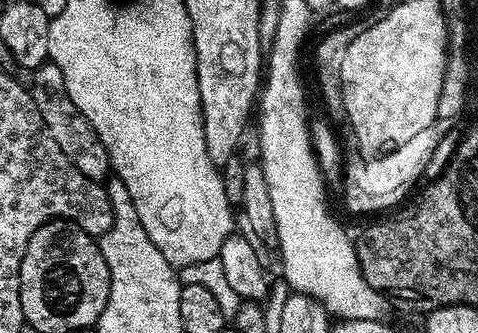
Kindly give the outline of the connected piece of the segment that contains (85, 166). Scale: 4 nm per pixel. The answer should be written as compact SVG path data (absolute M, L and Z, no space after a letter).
M45 62L43 66L35 69L31 76L30 91L34 98L34 106L38 106L38 114L42 114L42 122L46 126L46 130L50 130L54 142L58 142L58 150L62 150L62 154L66 154L69 162L88 180L107 181L110 176L110 165L106 146L102 146L102 142L96 131L90 126L90 122L86 122L86 118L78 110L78 106L74 106L64 85L62 70L58 70L58 66L54 63Z

